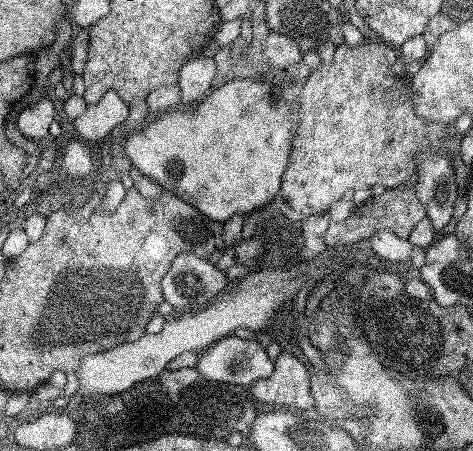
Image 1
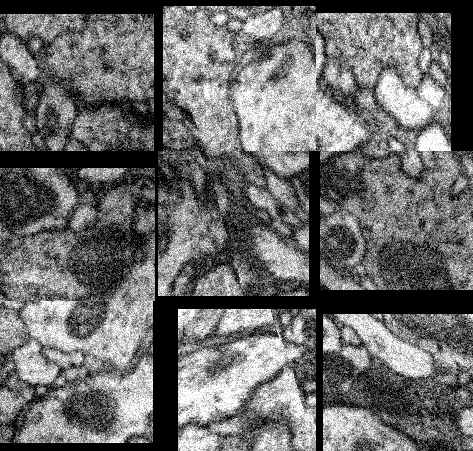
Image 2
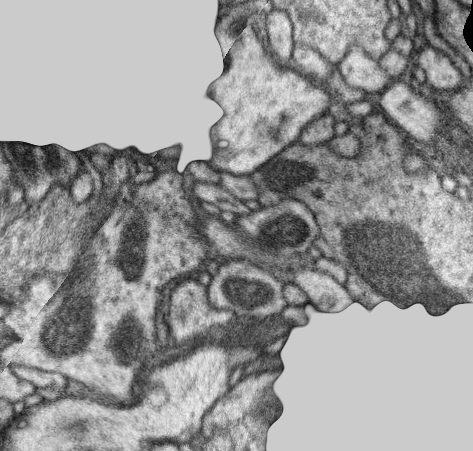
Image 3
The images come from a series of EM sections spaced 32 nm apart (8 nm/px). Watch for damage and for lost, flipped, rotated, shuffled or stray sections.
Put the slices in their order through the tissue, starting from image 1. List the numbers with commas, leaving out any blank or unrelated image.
1, 2, 3

